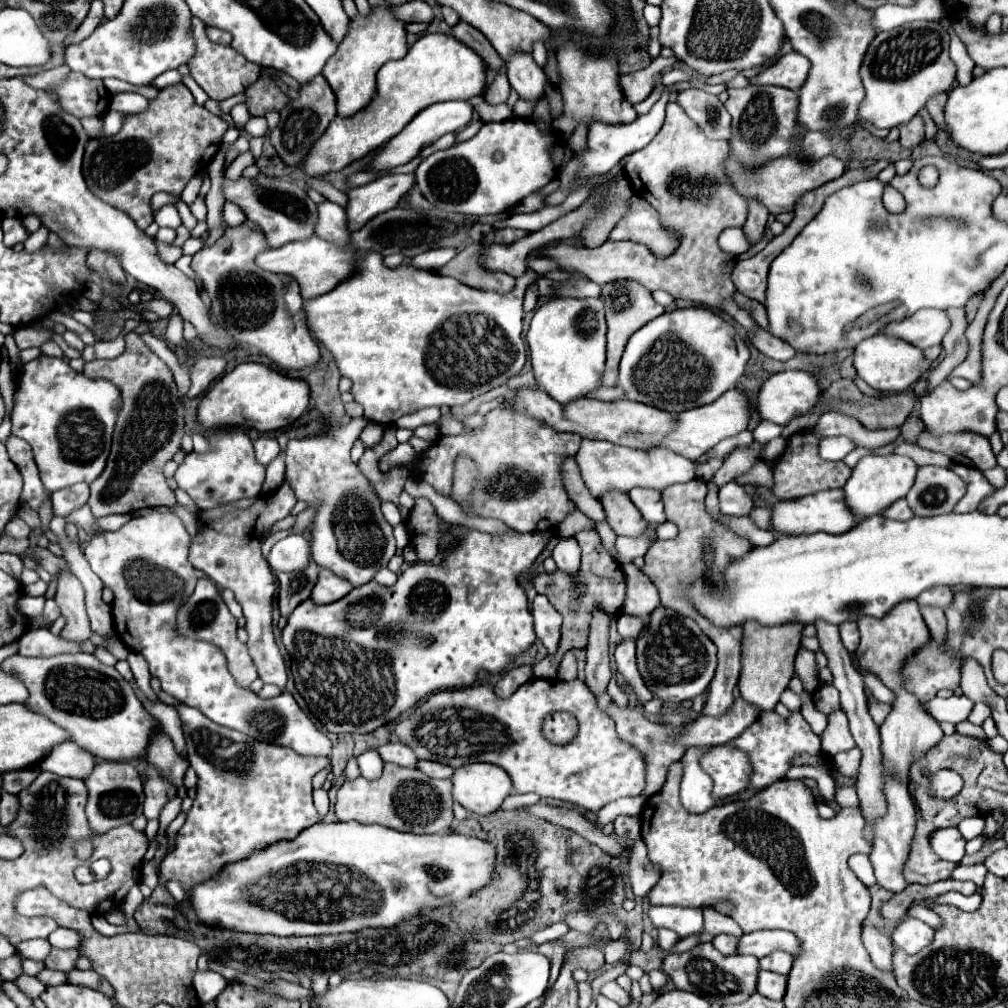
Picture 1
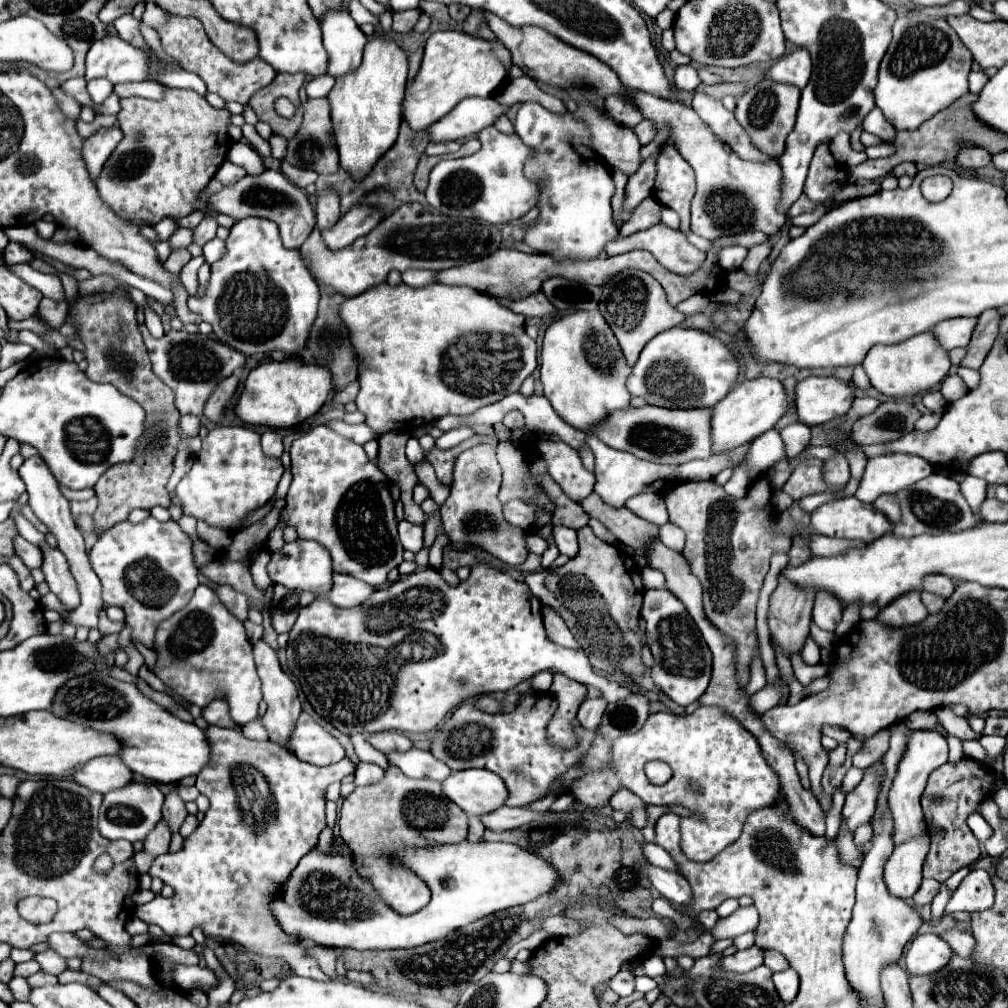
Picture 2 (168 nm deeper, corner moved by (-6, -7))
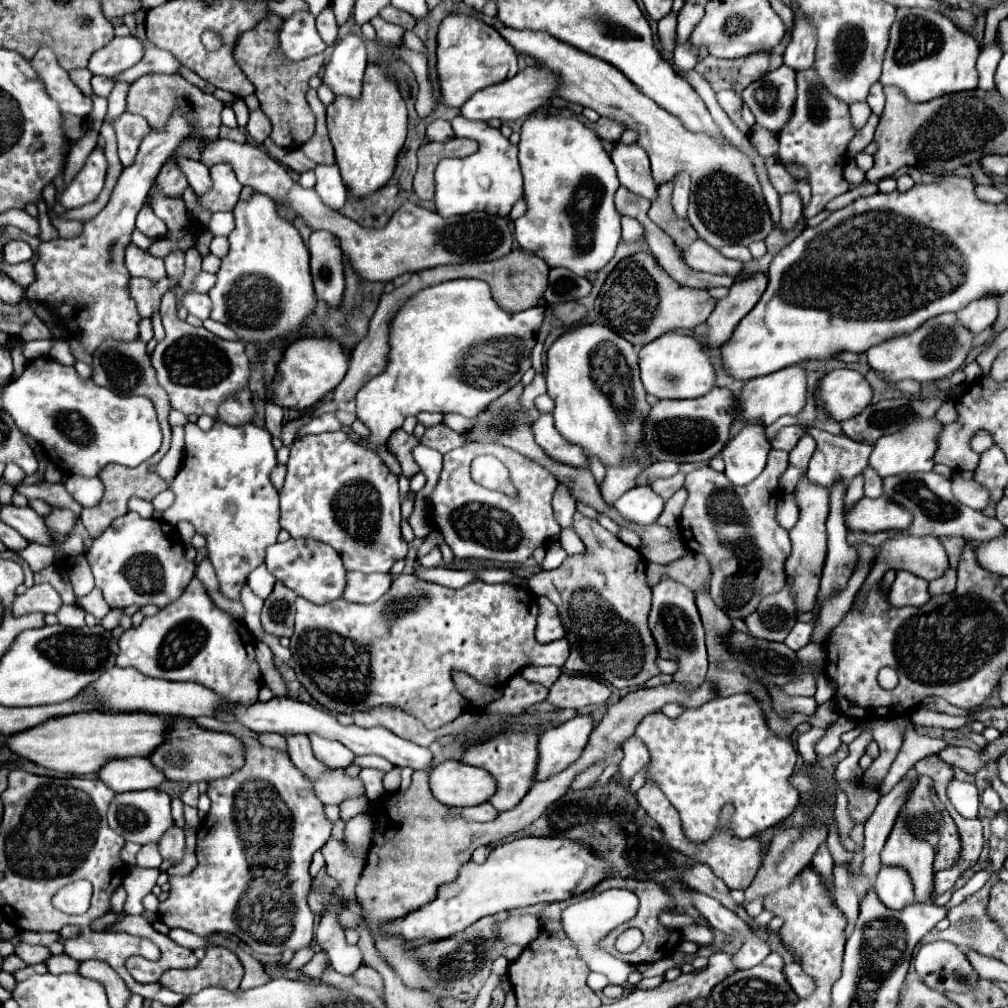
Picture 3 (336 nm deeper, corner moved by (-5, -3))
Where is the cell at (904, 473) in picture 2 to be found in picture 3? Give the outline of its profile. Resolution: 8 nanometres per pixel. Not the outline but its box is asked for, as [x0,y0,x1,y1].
[869,417,943,477]

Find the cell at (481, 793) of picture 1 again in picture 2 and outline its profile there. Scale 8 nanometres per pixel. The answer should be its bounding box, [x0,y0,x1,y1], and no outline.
[442,769,506,815]

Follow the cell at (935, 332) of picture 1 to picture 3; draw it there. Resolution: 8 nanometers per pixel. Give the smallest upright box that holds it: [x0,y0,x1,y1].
[957,297,999,333]

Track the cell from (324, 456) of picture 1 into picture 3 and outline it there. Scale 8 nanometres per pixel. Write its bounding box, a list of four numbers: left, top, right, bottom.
[279,431,407,573]

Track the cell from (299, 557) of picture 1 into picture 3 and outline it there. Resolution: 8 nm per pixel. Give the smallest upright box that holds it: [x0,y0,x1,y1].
[265,539,347,605]

